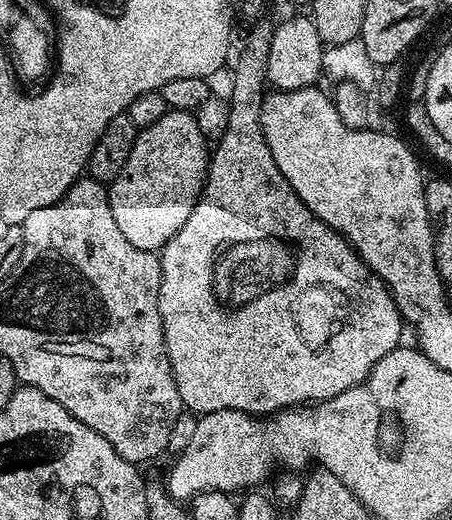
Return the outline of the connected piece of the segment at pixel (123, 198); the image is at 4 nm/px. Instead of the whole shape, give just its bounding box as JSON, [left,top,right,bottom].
[108,109,210,250]

